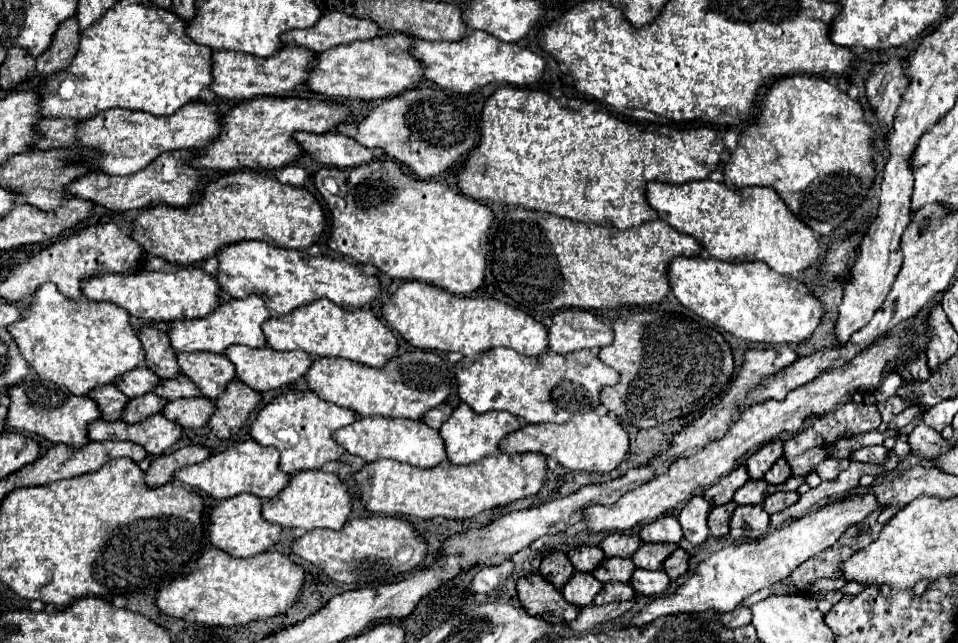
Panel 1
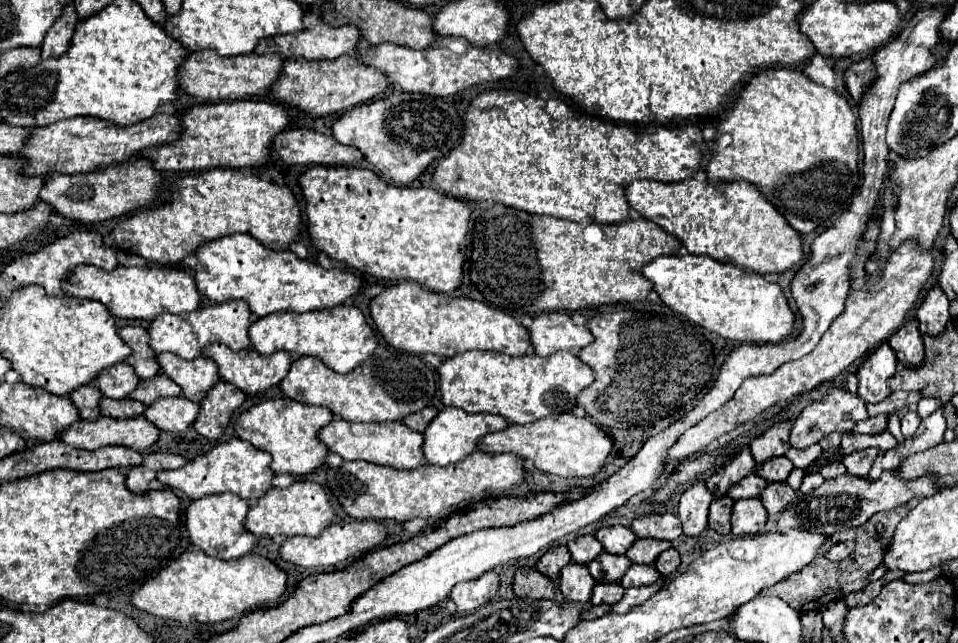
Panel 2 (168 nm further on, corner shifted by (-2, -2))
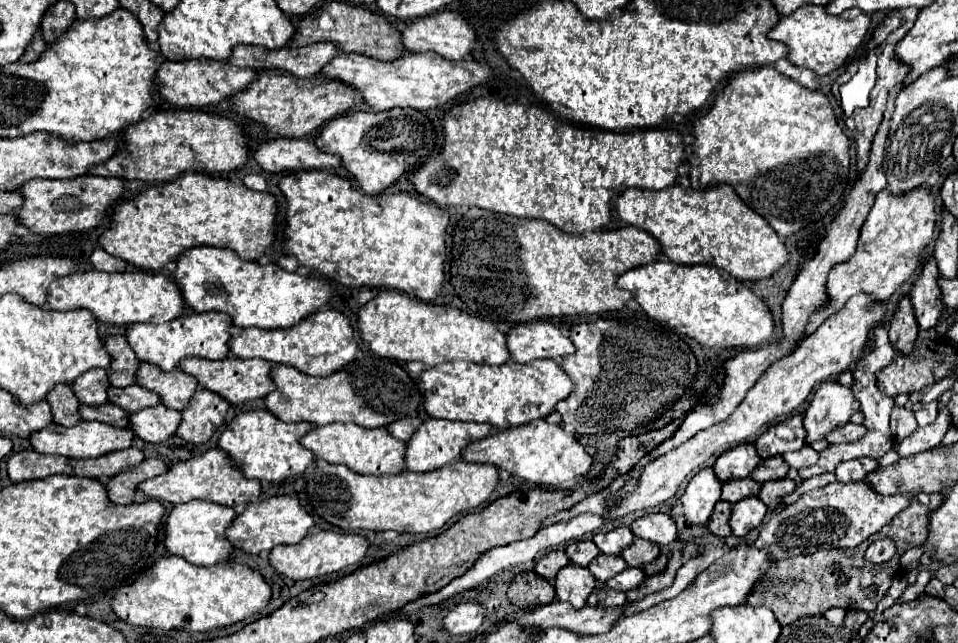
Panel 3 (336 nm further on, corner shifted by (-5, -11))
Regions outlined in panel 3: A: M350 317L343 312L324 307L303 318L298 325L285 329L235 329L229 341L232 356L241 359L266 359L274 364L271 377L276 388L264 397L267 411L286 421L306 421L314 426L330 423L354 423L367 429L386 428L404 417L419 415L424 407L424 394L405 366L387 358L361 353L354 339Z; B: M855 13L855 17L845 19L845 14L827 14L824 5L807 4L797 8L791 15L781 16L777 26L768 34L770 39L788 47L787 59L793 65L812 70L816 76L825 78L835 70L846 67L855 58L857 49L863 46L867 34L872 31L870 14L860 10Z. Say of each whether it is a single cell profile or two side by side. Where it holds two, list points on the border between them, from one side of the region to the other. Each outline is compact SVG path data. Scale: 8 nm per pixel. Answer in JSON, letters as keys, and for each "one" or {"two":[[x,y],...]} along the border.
{"A":{"two":[[360,352],[354,359],[334,373],[322,376],[307,374],[289,364],[274,364]]},"B":"one"}

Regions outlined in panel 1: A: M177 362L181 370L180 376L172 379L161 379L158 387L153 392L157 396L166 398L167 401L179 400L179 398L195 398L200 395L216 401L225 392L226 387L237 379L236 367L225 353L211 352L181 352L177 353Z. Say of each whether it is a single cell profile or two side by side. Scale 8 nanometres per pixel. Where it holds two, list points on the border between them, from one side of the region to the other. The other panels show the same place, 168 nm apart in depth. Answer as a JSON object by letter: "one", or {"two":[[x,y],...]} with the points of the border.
{"A":{"two":[[181,373],[193,383],[202,394]]}}

